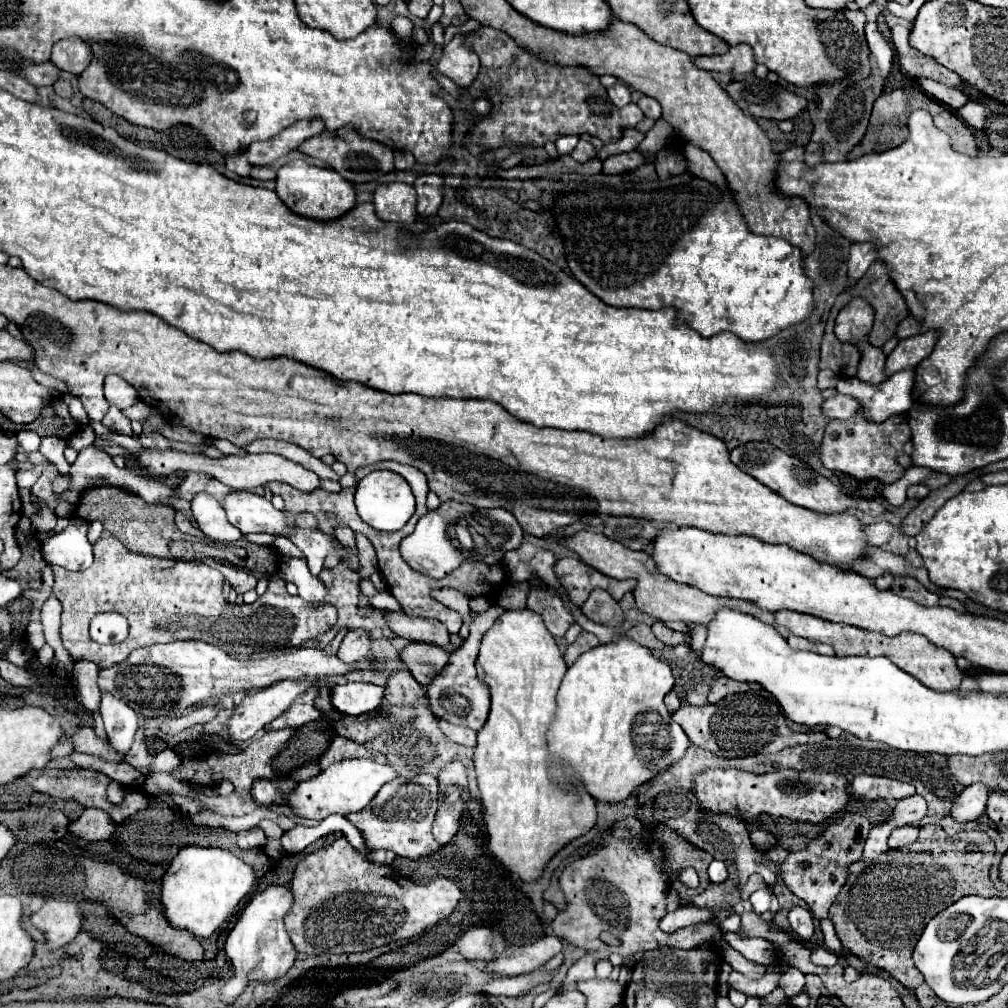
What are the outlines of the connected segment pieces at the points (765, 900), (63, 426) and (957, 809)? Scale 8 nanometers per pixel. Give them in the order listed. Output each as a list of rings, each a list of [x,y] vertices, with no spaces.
[[[761,888],[757,892],[751,894],[751,904],[753,904],[753,912],[757,916],[761,916],[763,912],[769,910],[769,902],[771,902],[771,896],[769,896],[769,890],[767,888]]]
[[[53,400],[43,408],[43,416],[37,422],[23,424],[21,429],[37,432],[39,436],[59,434],[61,438],[69,438],[77,430],[77,424],[71,418],[67,406],[61,400]]]
[[[971,784],[967,786],[951,808],[951,818],[955,822],[971,822],[977,820],[985,812],[985,802],[989,798],[989,788],[983,784]]]

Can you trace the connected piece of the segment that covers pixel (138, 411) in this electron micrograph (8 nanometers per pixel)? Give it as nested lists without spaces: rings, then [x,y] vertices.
[[[143,401],[137,403],[135,406],[132,406],[128,409],[124,409],[123,413],[130,420],[142,420],[147,419],[150,414],[151,407],[145,404]]]

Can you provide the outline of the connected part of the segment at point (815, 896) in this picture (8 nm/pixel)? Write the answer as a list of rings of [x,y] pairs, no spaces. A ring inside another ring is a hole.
[[[841,814],[837,816],[831,824],[825,826],[825,832],[815,838],[807,850],[801,852],[791,852],[787,860],[781,864],[781,878],[785,886],[801,900],[807,902],[809,910],[813,912],[815,918],[823,920],[827,918],[827,912],[837,898],[839,890],[847,882],[849,876],[849,866],[857,860],[861,860],[863,854],[863,844],[867,840],[871,822],[865,816],[859,814]]]

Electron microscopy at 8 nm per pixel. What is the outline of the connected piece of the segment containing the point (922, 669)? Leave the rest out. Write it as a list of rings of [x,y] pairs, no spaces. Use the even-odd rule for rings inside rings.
[[[827,622],[825,638],[827,640],[841,640],[841,642],[857,644],[857,654],[859,656],[885,656],[893,664],[897,664],[901,670],[905,670],[907,674],[917,678],[921,684],[927,684],[927,688],[937,690],[937,692],[953,692],[953,690],[959,688],[959,684],[963,680],[963,672],[957,668],[955,656],[945,648],[937,648],[933,642],[925,640],[925,636],[919,636],[919,634],[903,632],[899,636],[895,636],[895,638],[887,638],[883,634],[867,632],[867,630],[861,630],[861,628],[847,626],[847,624]]]

